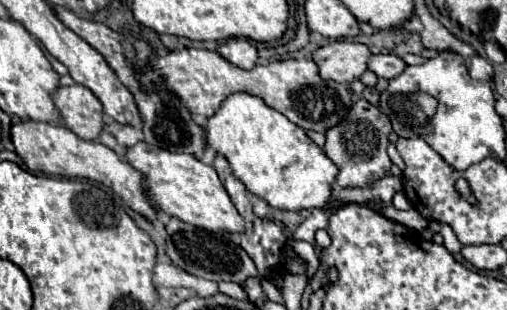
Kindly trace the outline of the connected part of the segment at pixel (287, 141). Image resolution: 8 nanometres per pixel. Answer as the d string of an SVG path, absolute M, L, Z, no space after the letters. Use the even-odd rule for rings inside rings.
M247 93L229 95L205 123L207 145L225 157L231 173L247 187L247 193L267 201L275 209L321 209L331 195L337 167L301 127Z

